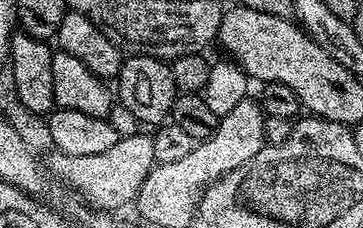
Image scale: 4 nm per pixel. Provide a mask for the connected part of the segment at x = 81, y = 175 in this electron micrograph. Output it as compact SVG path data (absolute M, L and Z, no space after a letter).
M148 132L131 134L128 138L120 137L114 148L94 156L66 156L52 152L47 158L47 169L55 177L57 174L70 189L77 190L89 207L105 212L117 212L116 210L122 209L123 206L131 207L136 201L142 180L146 180L146 176L157 163L154 156L154 140Z

